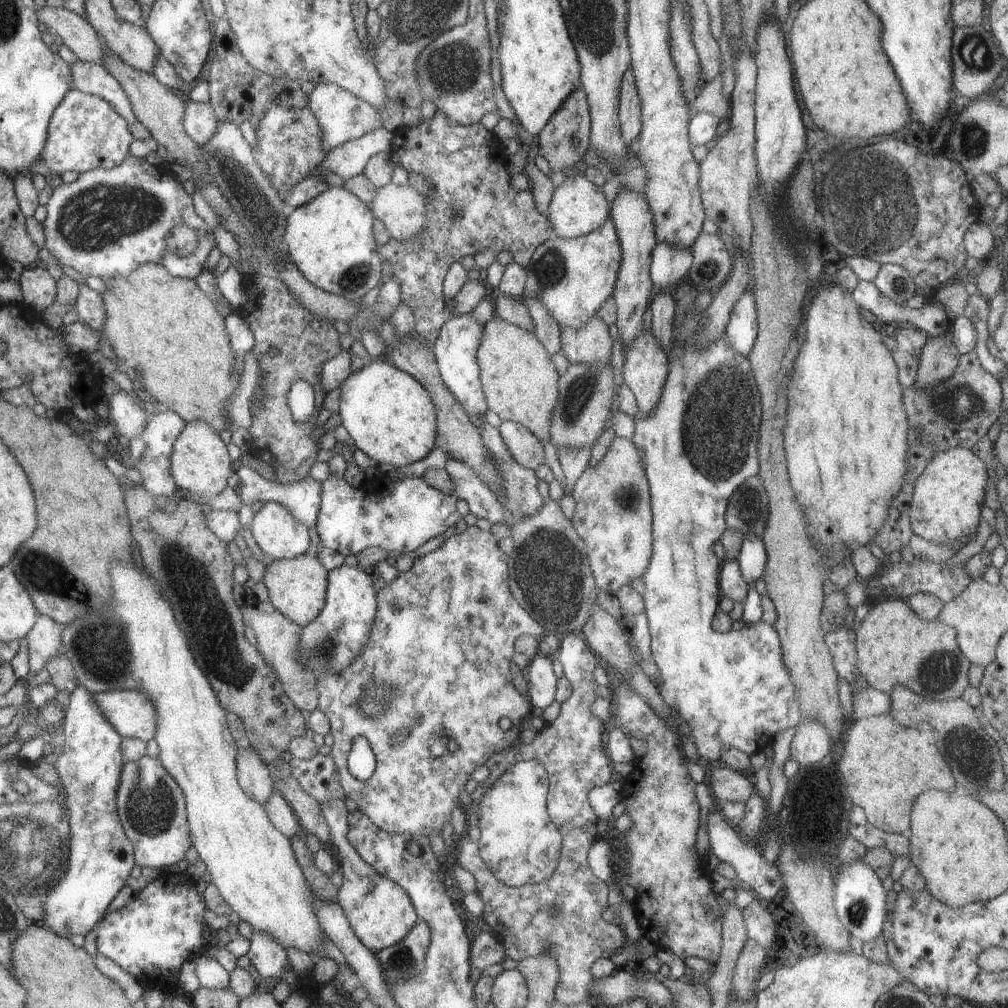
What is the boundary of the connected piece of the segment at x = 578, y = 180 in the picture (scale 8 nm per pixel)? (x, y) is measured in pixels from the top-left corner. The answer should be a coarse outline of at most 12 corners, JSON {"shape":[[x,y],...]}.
{"shape":[[570,171],[547,215],[556,236],[574,239],[611,216],[601,188]]}

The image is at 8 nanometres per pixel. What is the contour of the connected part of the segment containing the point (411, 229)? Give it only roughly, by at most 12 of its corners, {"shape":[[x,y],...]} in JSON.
{"shape":[[411,185],[377,188],[371,209],[391,238],[426,230],[426,198]]}

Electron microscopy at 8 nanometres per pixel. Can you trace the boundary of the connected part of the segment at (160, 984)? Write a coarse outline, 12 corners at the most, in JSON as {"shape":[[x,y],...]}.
{"shape":[[163,873],[95,926],[97,952],[176,997],[206,902]]}

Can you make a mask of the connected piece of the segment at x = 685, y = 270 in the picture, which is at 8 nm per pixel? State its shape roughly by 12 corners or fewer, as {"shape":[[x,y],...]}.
{"shape":[[659,242],[652,251],[654,293],[689,274],[691,248]]}

